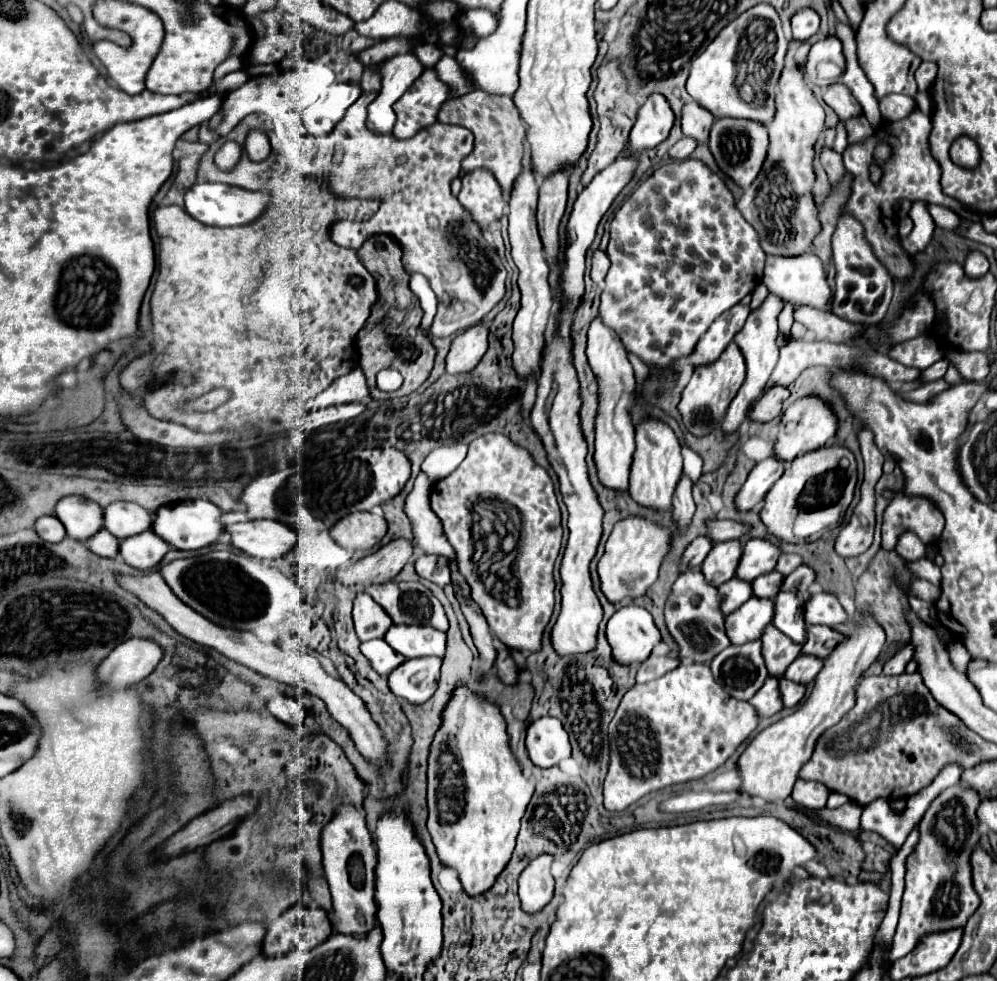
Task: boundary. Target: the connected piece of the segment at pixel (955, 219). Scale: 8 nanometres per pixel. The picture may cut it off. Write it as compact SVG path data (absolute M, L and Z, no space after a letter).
M927 204L927 210L929 210L935 226L945 228L945 230L951 230L951 232L959 226L959 220L961 218L955 212L951 212L951 210L943 208L943 206L937 206L937 204Z

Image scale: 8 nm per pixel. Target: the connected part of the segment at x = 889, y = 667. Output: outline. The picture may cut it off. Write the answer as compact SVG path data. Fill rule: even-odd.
M907 644L905 648L901 648L885 666L883 666L883 674L903 674L905 672L905 664L913 660L913 646Z

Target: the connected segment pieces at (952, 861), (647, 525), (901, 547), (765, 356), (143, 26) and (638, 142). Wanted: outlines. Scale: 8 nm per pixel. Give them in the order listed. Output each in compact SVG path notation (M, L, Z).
M957 784L941 792L919 822L921 840L913 854L907 858L905 894L899 916L899 926L893 938L891 962L907 956L927 932L945 932L963 928L969 916L979 908L979 896L971 884L969 856L979 844L977 832L977 806L979 796L973 788Z
M633 516L617 522L605 544L605 552L597 564L601 592L605 594L605 598L617 606L627 596L629 598L643 596L647 588L657 580L659 566L669 550L669 540L671 540L671 532L653 522Z
M907 532L907 534L903 534L903 536L899 538L895 550L897 550L905 560L909 560L909 562L921 560L921 558L927 556L927 546L925 546L915 534L911 534L911 532Z
M769 294L767 300L761 304L761 308L757 308L755 312L749 314L743 330L735 336L735 344L741 348L741 352L745 356L745 362L747 362L747 378L743 382L743 388L737 392L737 396L729 404L727 416L721 424L725 434L735 434L743 426L743 422L749 418L747 412L763 396L763 392L767 388L767 380L769 380L769 376L771 376L771 372L777 364L777 358L779 358L779 348L775 344L775 338L777 338L777 316L779 316L781 308L783 308L783 300Z
M123 6L123 8L129 8L129 10L139 10L137 14L137 28L133 30L133 42L129 48L121 48L113 42L95 42L93 44L93 50L97 54L97 58L103 62L103 66L107 68L109 72L109 78L113 80L113 84L127 92L129 95L141 94L145 90L145 78L151 62L155 60L159 48L161 48L161 42L163 42L163 24L161 20L145 10L145 8L139 8L139 6Z
M653 94L647 98L647 102L639 108L637 122L631 130L631 142L625 152L635 154L645 148L655 148L661 144L673 126L673 110L669 108L669 102L661 94Z

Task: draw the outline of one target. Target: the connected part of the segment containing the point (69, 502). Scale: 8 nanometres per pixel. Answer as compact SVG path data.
M65 496L57 502L55 516L61 520L71 538L85 542L101 528L103 508L81 496Z

